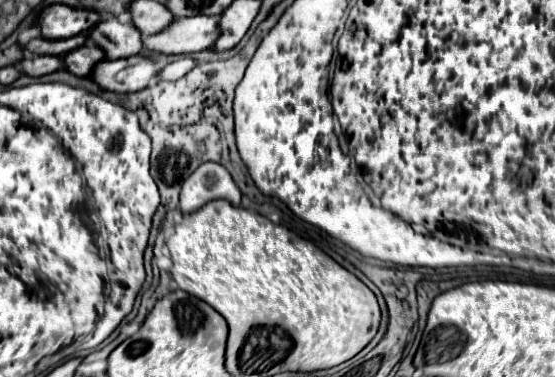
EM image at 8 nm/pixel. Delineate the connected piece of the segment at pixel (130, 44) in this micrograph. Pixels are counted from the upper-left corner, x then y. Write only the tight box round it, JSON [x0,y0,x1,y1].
[87,17,143,59]

